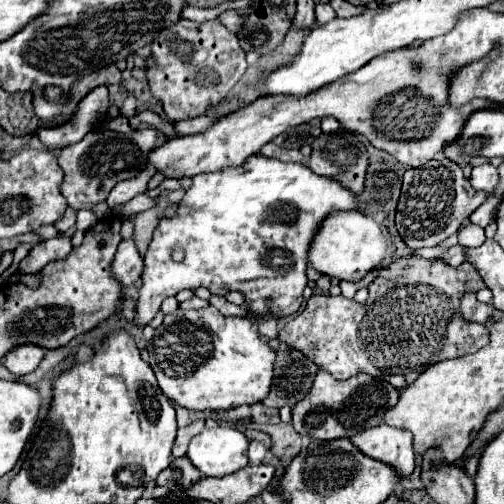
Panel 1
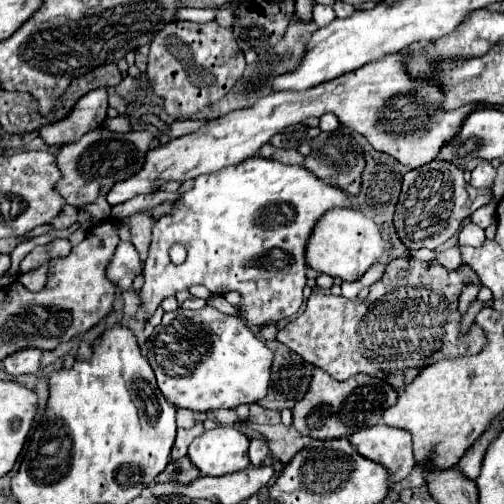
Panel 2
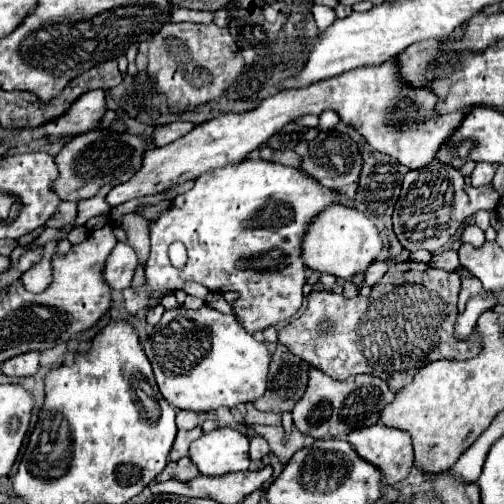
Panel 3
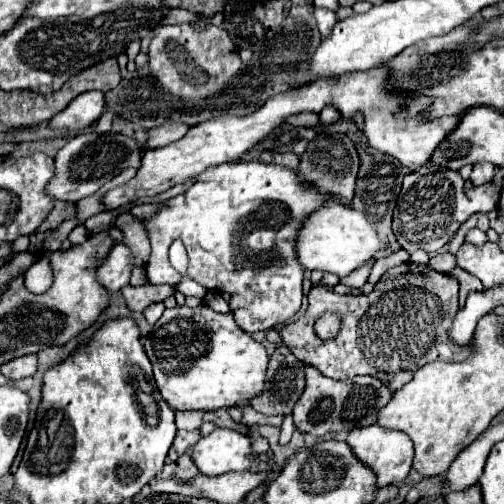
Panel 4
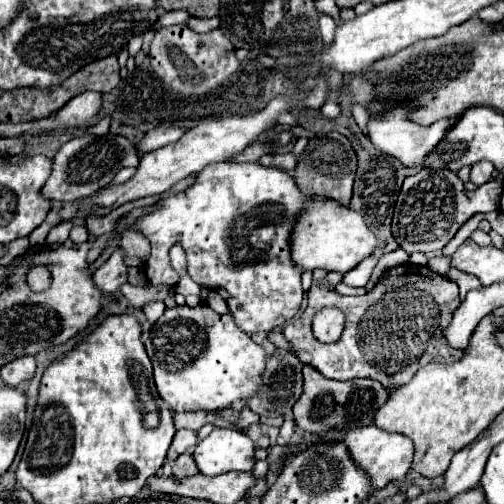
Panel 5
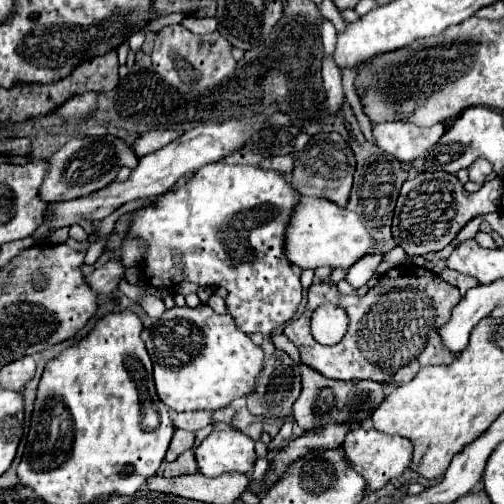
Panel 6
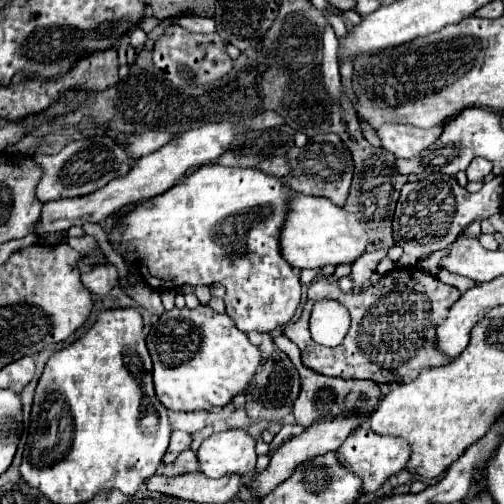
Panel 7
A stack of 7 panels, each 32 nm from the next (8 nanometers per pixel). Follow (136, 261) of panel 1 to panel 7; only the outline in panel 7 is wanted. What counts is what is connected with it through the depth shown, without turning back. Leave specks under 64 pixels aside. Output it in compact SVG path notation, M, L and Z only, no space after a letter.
M102 264L102 266L96 266L94 270L82 274L82 282L92 294L106 296L114 286L118 286L120 274L114 264Z

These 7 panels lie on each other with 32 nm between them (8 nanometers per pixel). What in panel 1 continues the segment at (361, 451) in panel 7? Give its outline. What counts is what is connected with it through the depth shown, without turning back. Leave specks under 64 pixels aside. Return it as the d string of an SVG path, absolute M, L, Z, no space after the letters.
M388 424L368 428L350 438L366 456L374 460L384 460L394 466L400 476L412 474L416 468L416 452L412 444L412 434L408 430L398 430Z

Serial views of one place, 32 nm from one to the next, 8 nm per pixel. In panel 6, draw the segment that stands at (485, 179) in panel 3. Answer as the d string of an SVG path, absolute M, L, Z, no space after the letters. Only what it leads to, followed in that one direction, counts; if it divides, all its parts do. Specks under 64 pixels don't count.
M476 160L470 168L470 180L476 184L484 184L488 180L488 176L492 174L492 164L488 160Z

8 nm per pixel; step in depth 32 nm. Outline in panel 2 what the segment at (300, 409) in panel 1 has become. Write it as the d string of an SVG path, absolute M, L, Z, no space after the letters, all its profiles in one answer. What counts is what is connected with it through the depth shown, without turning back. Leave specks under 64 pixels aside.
M316 368L312 374L312 384L306 396L296 402L292 408L294 428L310 438L332 440L332 438L348 438L352 432L360 428L370 428L382 422L382 414L386 408L396 404L398 392L384 380L372 378L368 374L356 374L344 382L334 380L324 370Z

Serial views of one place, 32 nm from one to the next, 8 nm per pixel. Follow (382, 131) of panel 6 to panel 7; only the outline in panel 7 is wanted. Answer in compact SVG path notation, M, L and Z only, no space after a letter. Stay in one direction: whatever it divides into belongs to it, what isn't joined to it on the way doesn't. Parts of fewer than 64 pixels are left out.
M382 124L376 128L376 136L382 142L382 148L392 152L396 158L414 158L420 156L426 148L430 148L442 132L442 126L434 126L428 130L416 126L402 126L402 124Z

